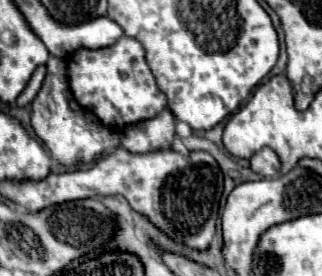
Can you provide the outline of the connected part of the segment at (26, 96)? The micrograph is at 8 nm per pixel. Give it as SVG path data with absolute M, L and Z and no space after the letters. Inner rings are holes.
M44 66L36 68L36 72L34 72L34 74L32 74L32 78L28 80L26 88L22 90L22 94L16 98L16 104L18 104L18 106L20 106L20 104L24 104L24 108L26 108L26 106L34 100L34 96L38 94L38 90L40 90L40 86L42 86L44 76L46 76L46 68L44 68Z

